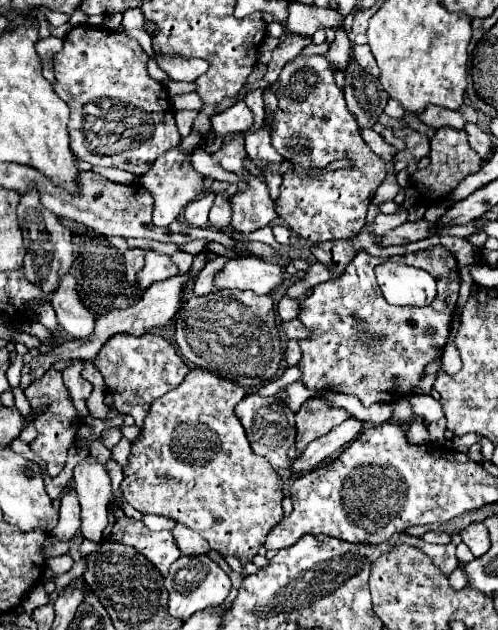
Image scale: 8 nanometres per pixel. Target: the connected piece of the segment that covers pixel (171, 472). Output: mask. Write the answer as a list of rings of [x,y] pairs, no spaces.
[[[191,368],[189,374],[185,376],[185,380],[171,392],[167,392],[165,396],[157,398],[151,406],[151,412],[149,416],[145,418],[145,428],[139,436],[137,442],[133,442],[131,446],[131,456],[129,456],[129,462],[127,466],[123,468],[123,482],[121,482],[121,490],[123,490],[123,496],[125,500],[139,512],[143,514],[157,514],[157,516],[167,516],[179,524],[185,524],[187,528],[199,532],[211,546],[211,550],[217,550],[219,554],[223,556],[235,556],[235,558],[241,558],[241,556],[247,556],[249,560],[257,554],[259,546],[265,544],[265,538],[269,534],[269,530],[283,518],[283,510],[281,510],[281,500],[283,500],[283,492],[281,492],[281,480],[277,476],[277,472],[271,468],[271,464],[267,460],[263,460],[261,456],[255,456],[255,452],[251,452],[251,444],[247,442],[247,436],[243,432],[243,426],[239,424],[239,418],[235,416],[235,406],[241,398],[245,398],[245,388],[235,384],[235,382],[229,382],[225,378],[219,378],[211,372],[205,372],[201,368]]]

